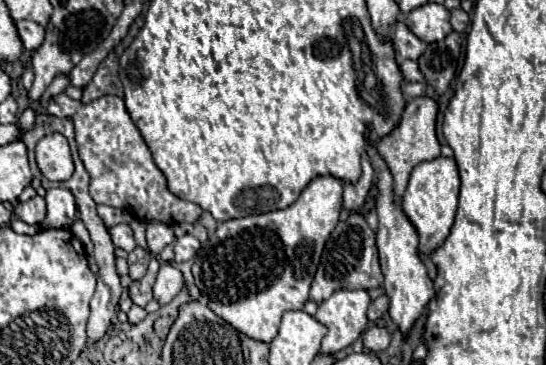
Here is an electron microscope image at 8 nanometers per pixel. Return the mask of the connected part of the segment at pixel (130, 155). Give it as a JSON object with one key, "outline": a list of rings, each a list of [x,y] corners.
{"outline":[[[60,92],[46,104],[44,110],[60,118],[72,118],[78,154],[86,172],[90,174],[90,196],[96,204],[122,208],[144,222],[196,222],[196,218],[202,214],[198,204],[184,202],[168,190],[166,178],[156,166],[152,152],[132,122],[122,98],[102,96],[84,106],[78,100],[68,98],[66,92]]]}

